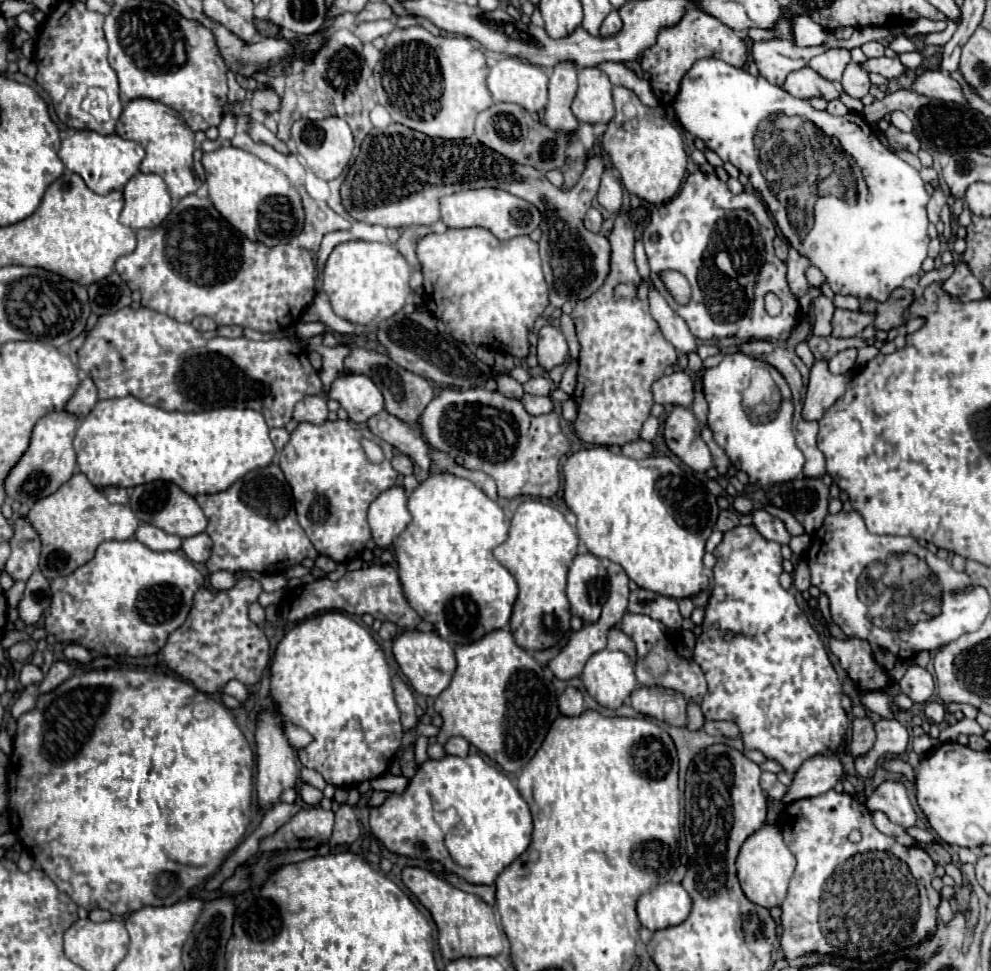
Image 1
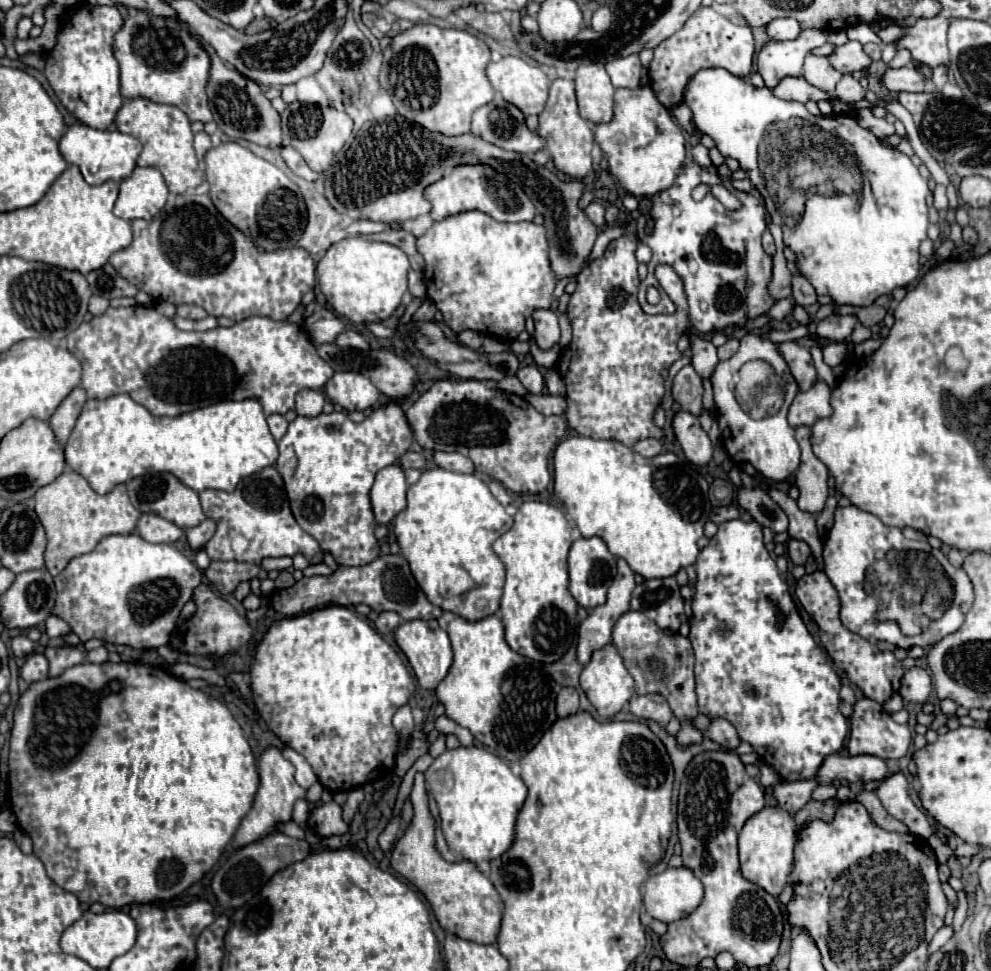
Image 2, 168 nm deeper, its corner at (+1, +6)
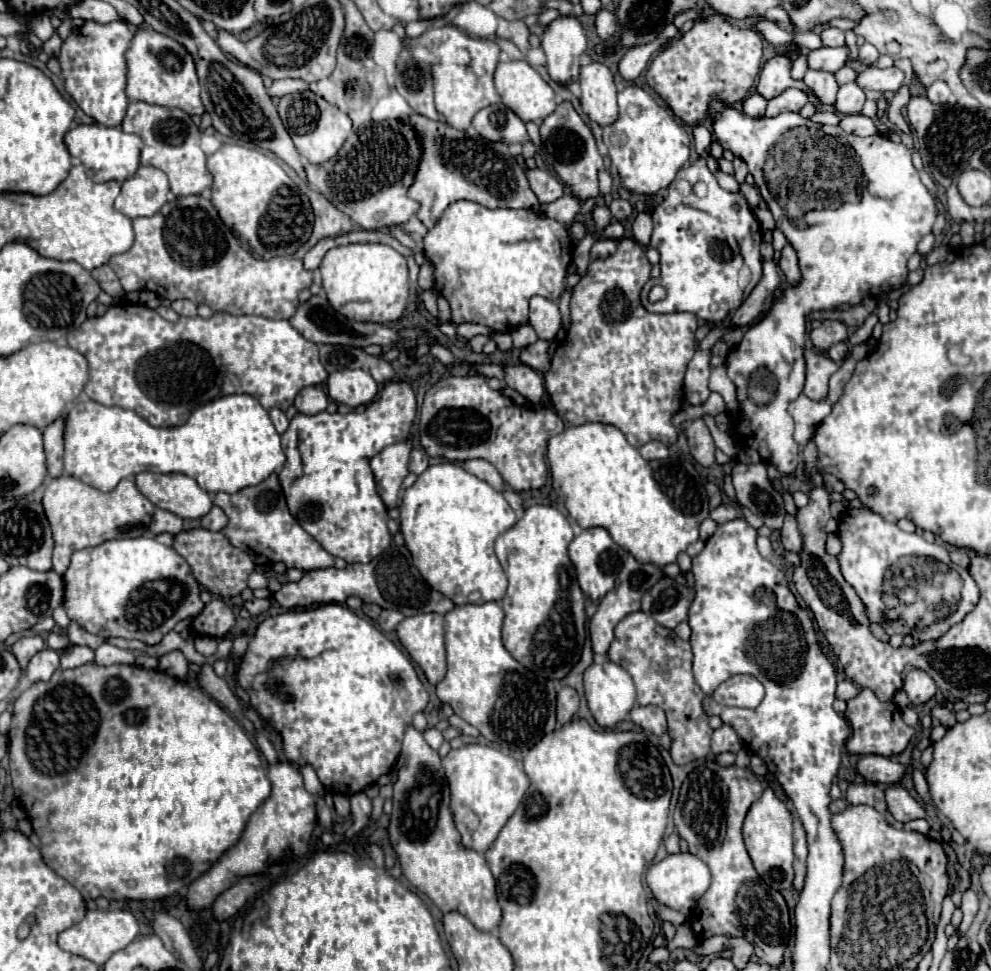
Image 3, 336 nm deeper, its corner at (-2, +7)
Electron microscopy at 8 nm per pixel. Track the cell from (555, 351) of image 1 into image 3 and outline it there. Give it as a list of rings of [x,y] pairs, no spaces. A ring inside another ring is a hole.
[[[533,296],[529,300],[529,324],[541,340],[553,340],[561,328],[561,314],[557,304],[543,296]]]

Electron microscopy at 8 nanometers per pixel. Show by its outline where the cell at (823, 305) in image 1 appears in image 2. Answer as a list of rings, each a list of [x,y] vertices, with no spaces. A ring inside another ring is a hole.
[[[794,275],[794,279],[792,279],[792,295],[794,295],[796,303],[802,305],[802,307],[814,305],[818,301],[818,295],[816,295],[814,287],[802,275]]]

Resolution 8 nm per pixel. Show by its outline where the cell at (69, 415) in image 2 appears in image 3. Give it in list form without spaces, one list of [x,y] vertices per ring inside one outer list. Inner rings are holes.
[[[63,418],[43,430],[43,448],[47,456],[47,478],[63,476]]]

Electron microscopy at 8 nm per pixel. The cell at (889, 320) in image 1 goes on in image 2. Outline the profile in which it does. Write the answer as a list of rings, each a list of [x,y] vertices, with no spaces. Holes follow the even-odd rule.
[[[884,295],[884,297],[876,299],[870,307],[844,305],[844,307],[840,307],[840,313],[854,313],[860,319],[860,323],[864,323],[866,327],[872,327],[872,325],[878,325],[884,319],[888,307],[890,307],[890,297]]]

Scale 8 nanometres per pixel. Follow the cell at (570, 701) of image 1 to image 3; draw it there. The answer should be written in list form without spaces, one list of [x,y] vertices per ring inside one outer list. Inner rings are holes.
[[[563,686],[559,692],[557,692],[557,720],[561,724],[569,722],[575,712],[579,710],[579,696],[573,688],[569,686]]]

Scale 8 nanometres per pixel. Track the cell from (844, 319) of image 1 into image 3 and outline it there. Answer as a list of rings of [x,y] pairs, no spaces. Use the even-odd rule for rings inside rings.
[[[825,320],[825,322],[821,322],[819,328],[811,330],[809,338],[817,350],[827,352],[827,348],[831,348],[831,344],[847,340],[847,326],[839,320]]]

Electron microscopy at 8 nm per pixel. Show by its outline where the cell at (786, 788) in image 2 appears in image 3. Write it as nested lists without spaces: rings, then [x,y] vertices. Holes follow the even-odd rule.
[[[795,818],[795,880],[793,880],[793,888],[801,890],[803,888],[803,880],[805,880],[805,864],[807,864],[807,840],[805,840],[805,830],[799,822],[799,818]]]

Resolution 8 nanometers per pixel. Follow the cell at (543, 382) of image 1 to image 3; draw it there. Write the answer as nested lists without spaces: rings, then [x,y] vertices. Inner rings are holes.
[[[507,364],[503,366],[505,372],[505,386],[517,390],[529,402],[541,402],[545,388],[543,376],[527,364]]]

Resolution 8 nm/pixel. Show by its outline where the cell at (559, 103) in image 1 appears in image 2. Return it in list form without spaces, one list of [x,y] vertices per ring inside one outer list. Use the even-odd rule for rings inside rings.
[[[554,79],[550,85],[550,97],[548,103],[544,107],[544,111],[540,113],[540,125],[538,125],[538,133],[548,141],[546,149],[550,151],[556,169],[560,169],[566,175],[572,177],[586,177],[592,171],[592,157],[590,157],[590,149],[592,149],[592,141],[594,135],[588,129],[586,121],[578,115],[578,107],[576,107],[576,95],[574,95],[574,81],[572,79]]]

